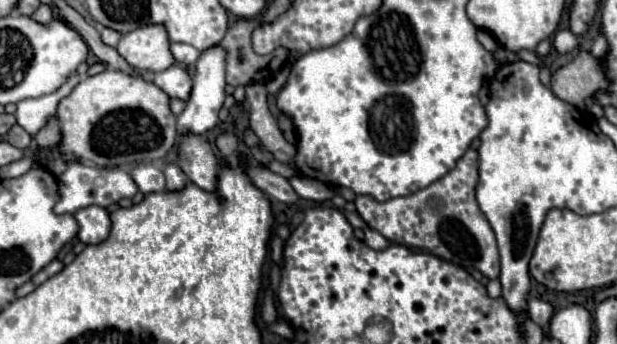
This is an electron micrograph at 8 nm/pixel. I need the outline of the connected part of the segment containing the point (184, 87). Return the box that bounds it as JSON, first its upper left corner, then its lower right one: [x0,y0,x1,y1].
[152,65,192,99]

